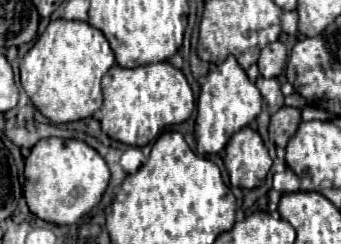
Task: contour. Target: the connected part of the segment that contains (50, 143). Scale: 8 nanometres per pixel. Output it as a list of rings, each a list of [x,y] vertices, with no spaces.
[[[40,139],[25,159],[24,197],[30,211],[54,225],[72,225],[96,207],[108,187],[110,171],[96,149],[80,139]]]

